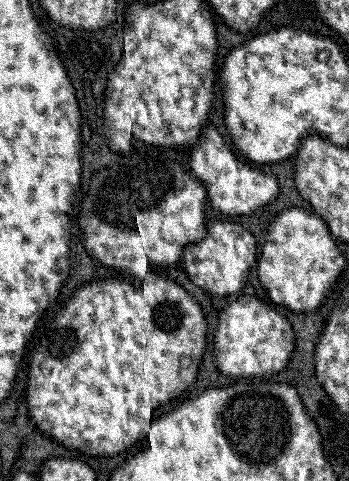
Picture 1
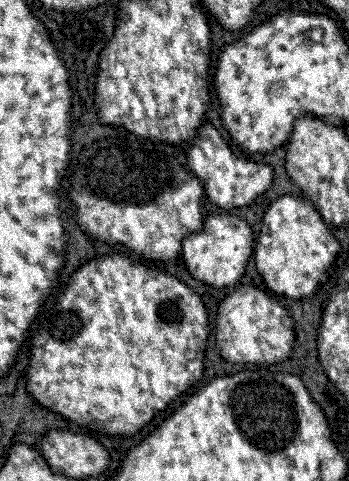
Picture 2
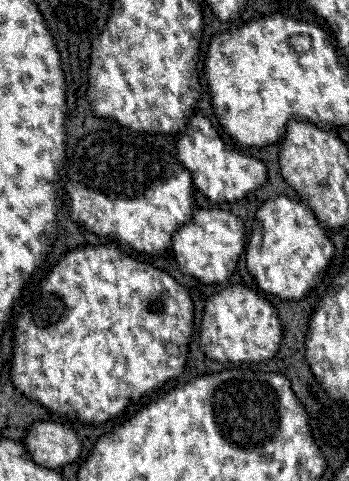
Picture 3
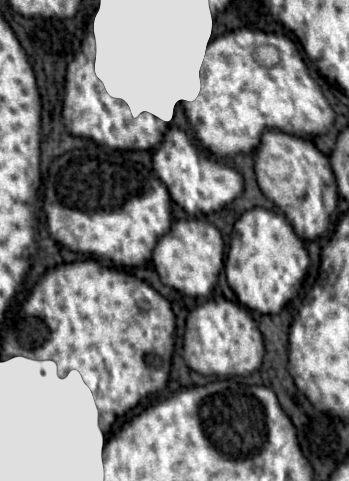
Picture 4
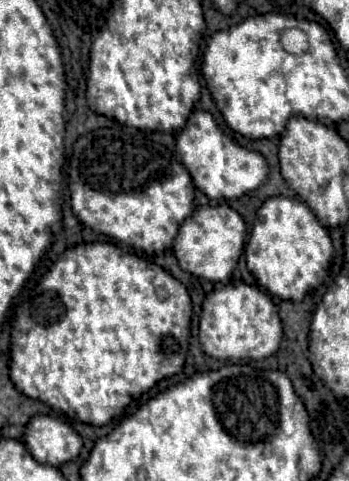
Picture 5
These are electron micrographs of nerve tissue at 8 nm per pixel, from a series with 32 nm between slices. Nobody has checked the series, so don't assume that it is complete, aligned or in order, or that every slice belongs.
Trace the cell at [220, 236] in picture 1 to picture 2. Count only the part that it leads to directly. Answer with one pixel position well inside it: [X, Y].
[218, 256]

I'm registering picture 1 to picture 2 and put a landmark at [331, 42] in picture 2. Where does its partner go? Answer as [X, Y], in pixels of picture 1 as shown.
[334, 63]

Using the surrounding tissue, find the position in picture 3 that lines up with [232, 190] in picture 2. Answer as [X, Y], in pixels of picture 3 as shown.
[223, 184]

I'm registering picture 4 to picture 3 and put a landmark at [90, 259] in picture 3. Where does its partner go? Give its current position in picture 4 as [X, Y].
[70, 278]

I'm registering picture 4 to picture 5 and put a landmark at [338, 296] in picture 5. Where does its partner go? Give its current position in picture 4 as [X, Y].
[313, 308]

